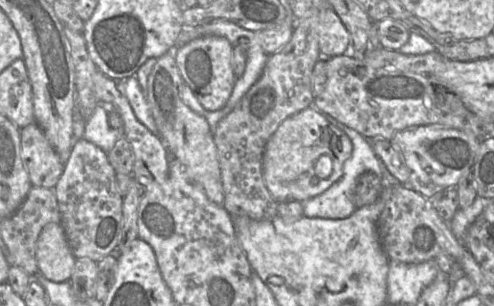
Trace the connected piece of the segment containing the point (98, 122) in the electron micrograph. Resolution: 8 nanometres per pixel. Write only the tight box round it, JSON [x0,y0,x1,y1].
[73,103,125,153]

